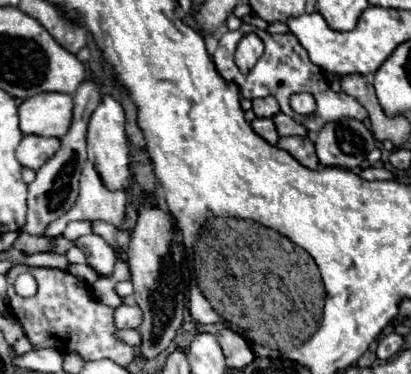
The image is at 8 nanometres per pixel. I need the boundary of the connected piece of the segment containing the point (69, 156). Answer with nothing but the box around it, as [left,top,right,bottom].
[23,82,101,236]

